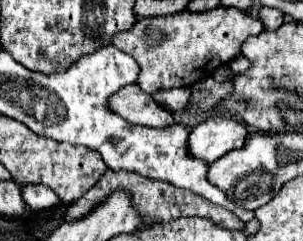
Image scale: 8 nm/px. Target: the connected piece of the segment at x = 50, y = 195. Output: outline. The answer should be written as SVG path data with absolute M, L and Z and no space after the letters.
M30 184L26 188L22 188L22 198L26 202L26 206L30 210L50 210L62 204L62 200L58 198L58 194L54 194L54 190L50 190L48 186L42 184Z

